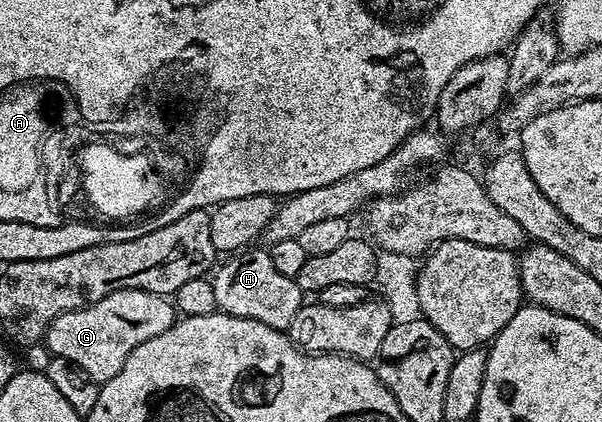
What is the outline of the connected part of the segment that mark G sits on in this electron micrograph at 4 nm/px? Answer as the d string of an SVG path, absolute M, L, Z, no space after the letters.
M124 289L107 295L107 299L99 299L99 303L56 317L47 327L43 344L53 357L62 357L75 363L75 367L83 367L93 381L104 383L119 375L123 363L127 363L127 355L131 355L139 343L163 335L174 320L175 306L168 296L142 289Z

